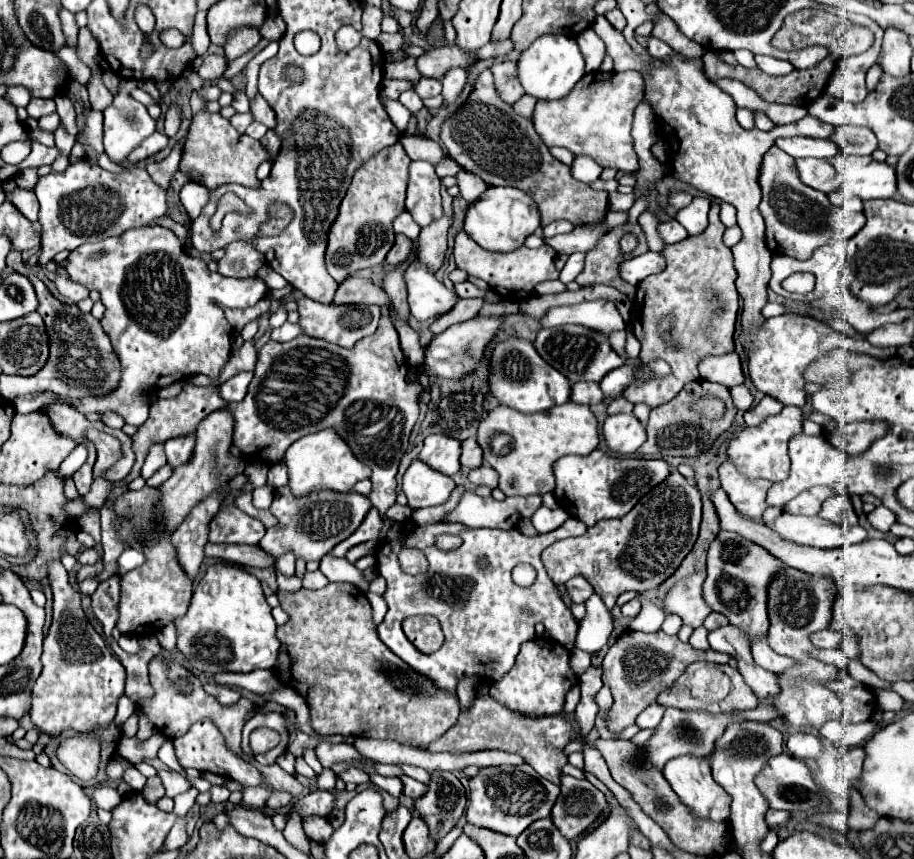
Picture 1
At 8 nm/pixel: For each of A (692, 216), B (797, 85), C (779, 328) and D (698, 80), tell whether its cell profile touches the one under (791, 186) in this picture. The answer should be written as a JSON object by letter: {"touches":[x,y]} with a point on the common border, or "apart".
{"A":"apart","B":"apart","C":"apart","D":{"touches":[760,201]}}

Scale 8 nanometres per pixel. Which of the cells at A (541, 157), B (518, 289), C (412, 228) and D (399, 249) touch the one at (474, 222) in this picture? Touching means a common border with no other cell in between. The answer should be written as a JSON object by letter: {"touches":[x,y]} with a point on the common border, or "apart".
{"A":{"touches":[525,191]},"B":{"touches":[486,248]},"C":"apart","D":"apart"}

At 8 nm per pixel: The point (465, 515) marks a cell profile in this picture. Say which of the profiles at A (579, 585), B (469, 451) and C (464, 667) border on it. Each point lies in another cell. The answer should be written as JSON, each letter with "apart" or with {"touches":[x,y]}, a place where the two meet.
{"A":"apart","B":"apart","C":{"touches":[479,527]}}

